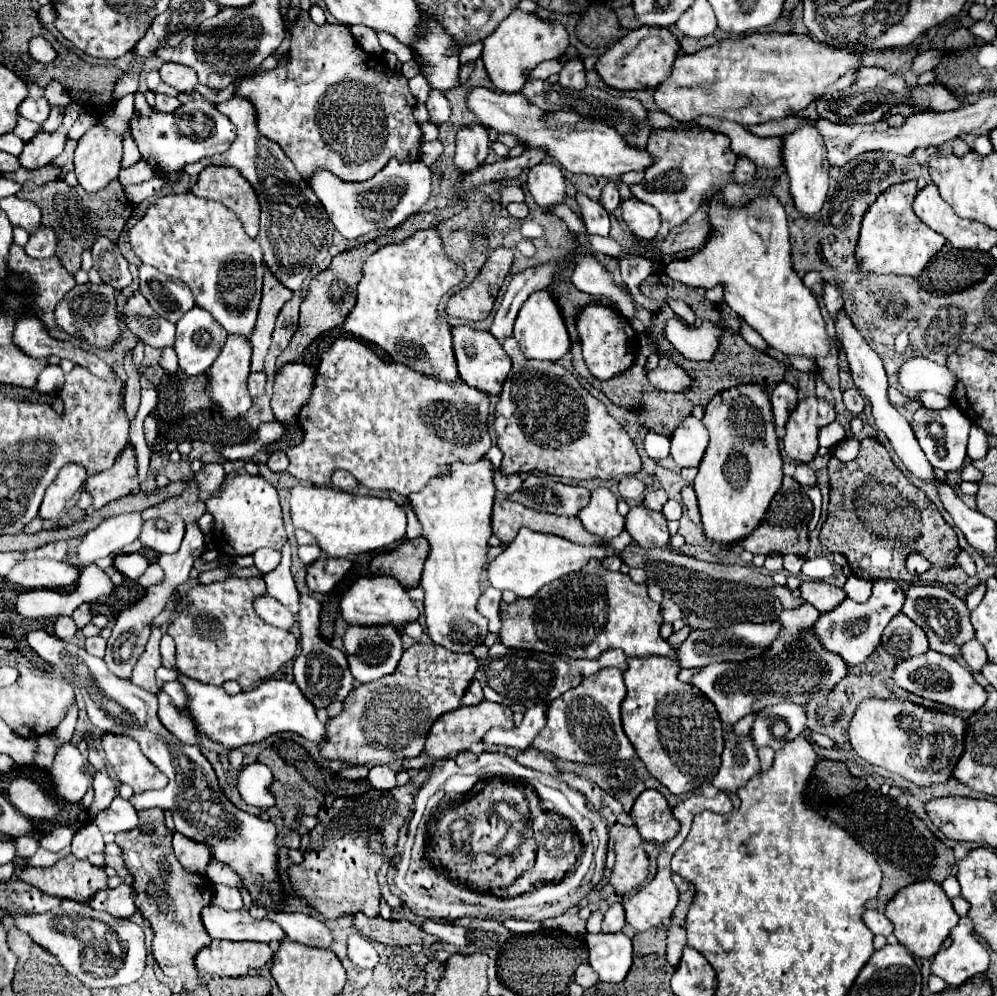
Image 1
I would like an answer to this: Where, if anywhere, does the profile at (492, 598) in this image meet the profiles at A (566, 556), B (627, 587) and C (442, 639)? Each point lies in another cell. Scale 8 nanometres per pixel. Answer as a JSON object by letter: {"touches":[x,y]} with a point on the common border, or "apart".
{"A":{"touches":[496,587]},"B":{"touches":[500,618]},"C":{"touches":[481,612]}}

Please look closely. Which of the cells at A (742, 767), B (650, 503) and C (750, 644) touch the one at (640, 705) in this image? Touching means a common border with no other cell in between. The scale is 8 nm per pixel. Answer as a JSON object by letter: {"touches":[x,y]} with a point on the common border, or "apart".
{"A":{"touches":[720,756]},"B":"apart","C":{"touches":[677,661]}}

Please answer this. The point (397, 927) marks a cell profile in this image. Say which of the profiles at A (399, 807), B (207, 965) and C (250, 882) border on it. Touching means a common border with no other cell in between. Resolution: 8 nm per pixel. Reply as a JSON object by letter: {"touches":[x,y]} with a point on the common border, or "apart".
{"A":{"touches":[364,914]},"B":"apart","C":"apart"}

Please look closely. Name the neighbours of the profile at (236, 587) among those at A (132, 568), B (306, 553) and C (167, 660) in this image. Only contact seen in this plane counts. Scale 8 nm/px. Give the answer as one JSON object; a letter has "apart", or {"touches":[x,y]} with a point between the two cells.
{"A":"apart","B":"apart","C":{"touches":[175,649]}}

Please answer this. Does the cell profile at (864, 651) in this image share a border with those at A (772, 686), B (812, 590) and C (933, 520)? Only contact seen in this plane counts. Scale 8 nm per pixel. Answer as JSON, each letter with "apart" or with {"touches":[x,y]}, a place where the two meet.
{"A":{"touches":[826,647]},"B":{"touches":[836,606]},"C":{"touches":[884,578]}}

